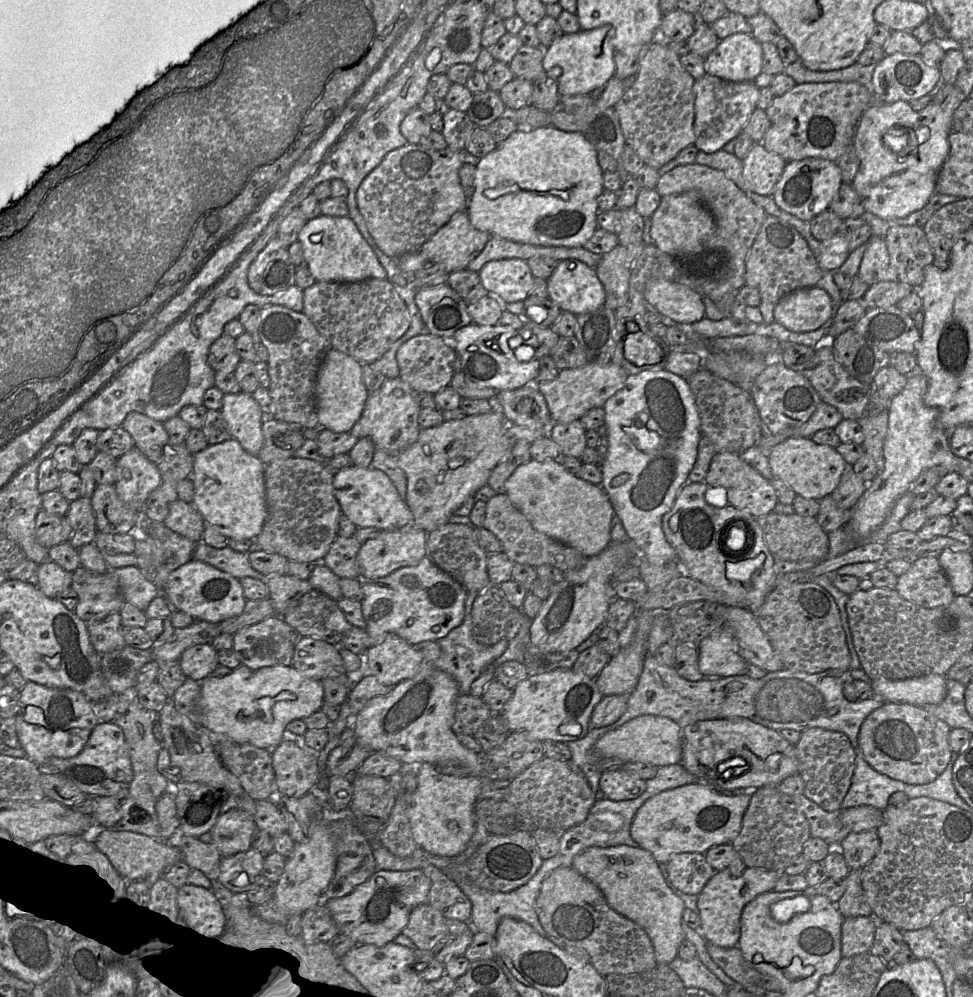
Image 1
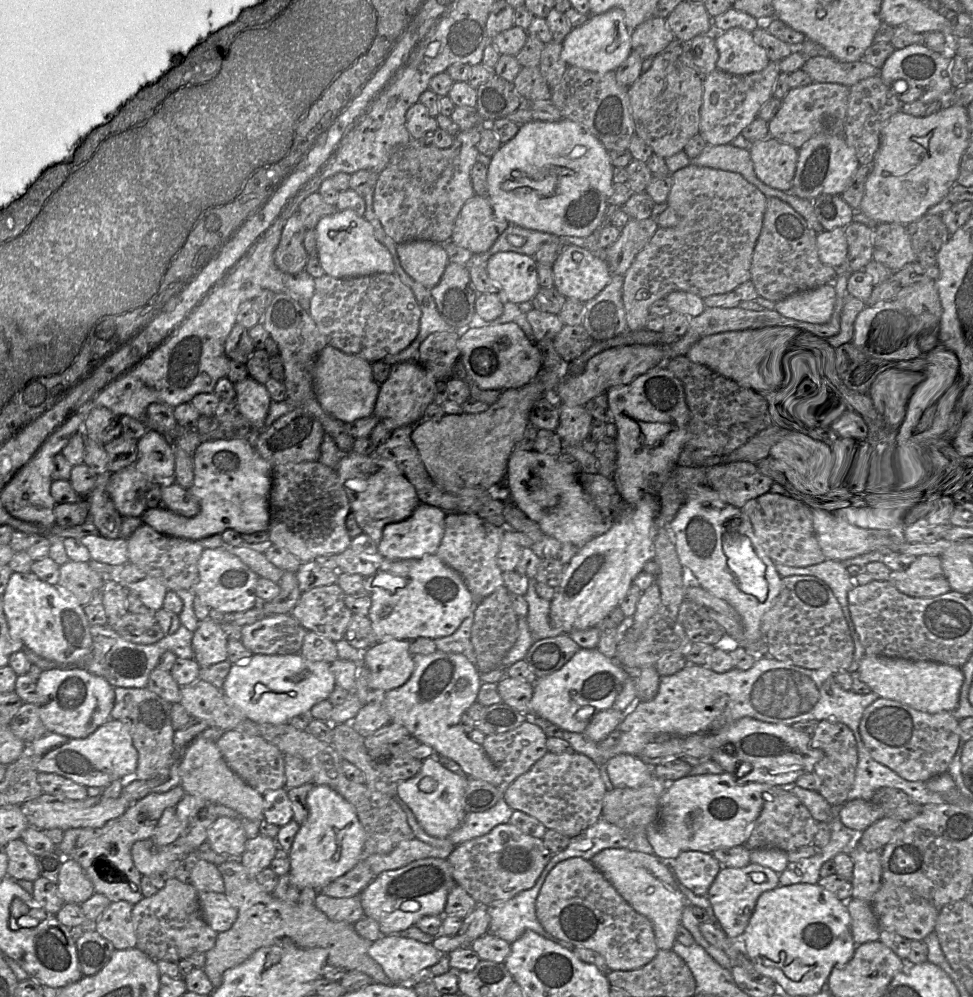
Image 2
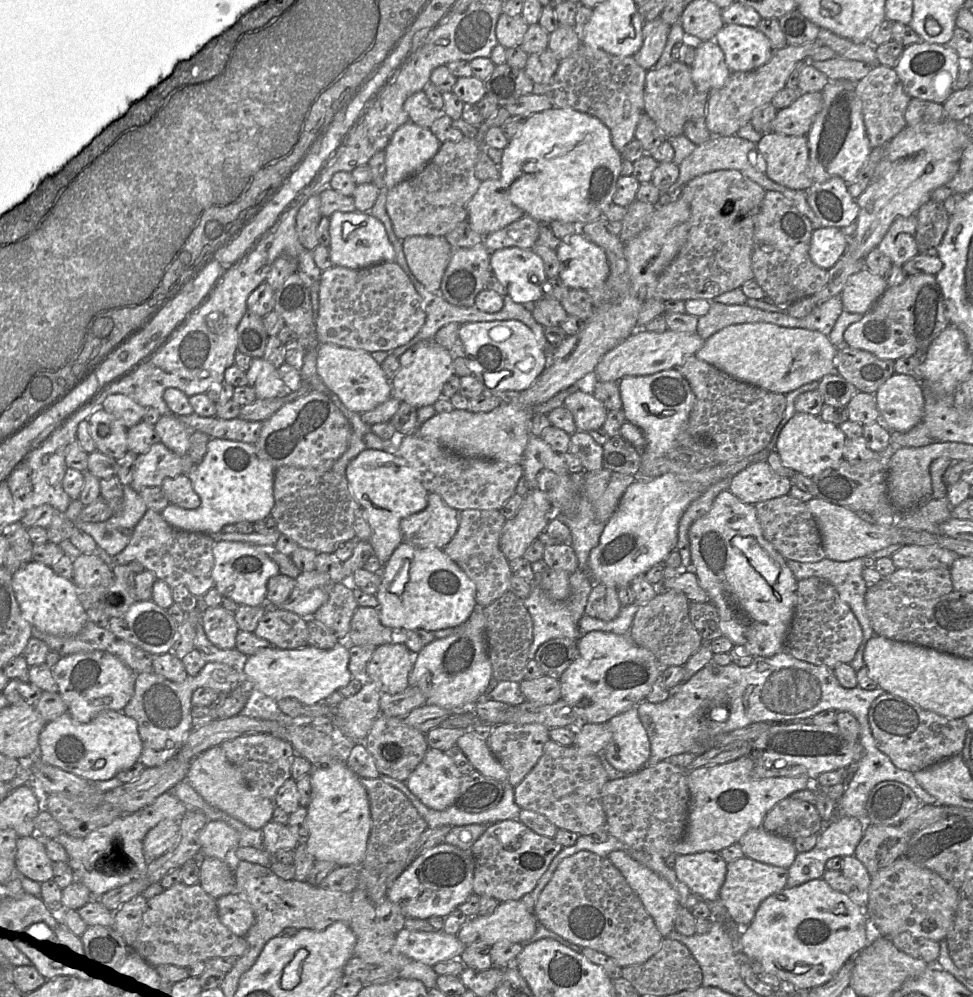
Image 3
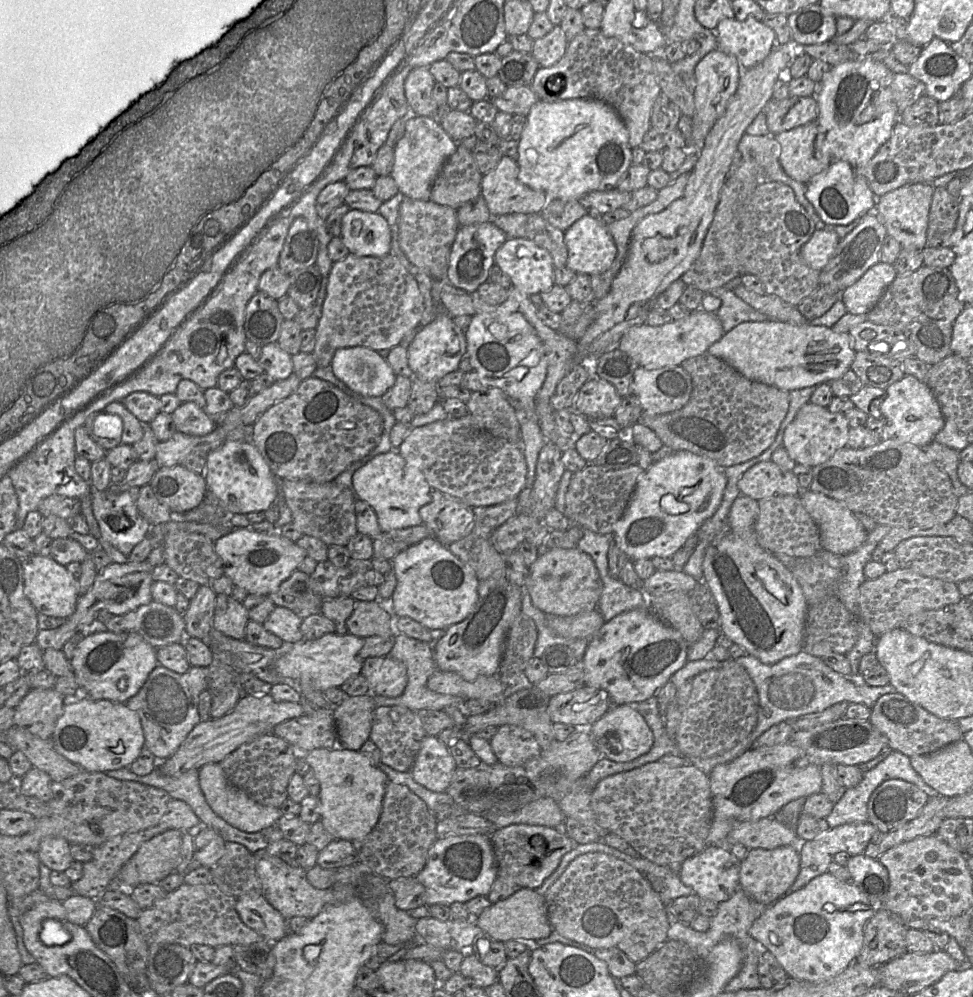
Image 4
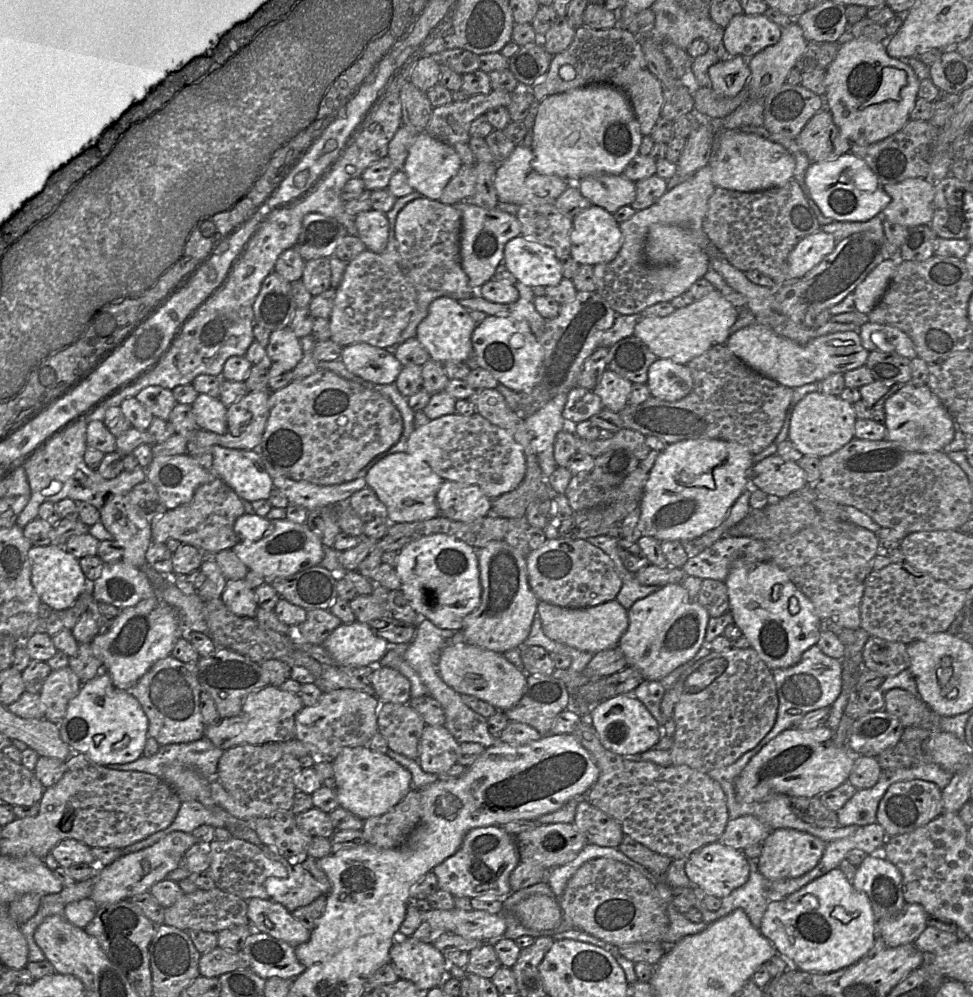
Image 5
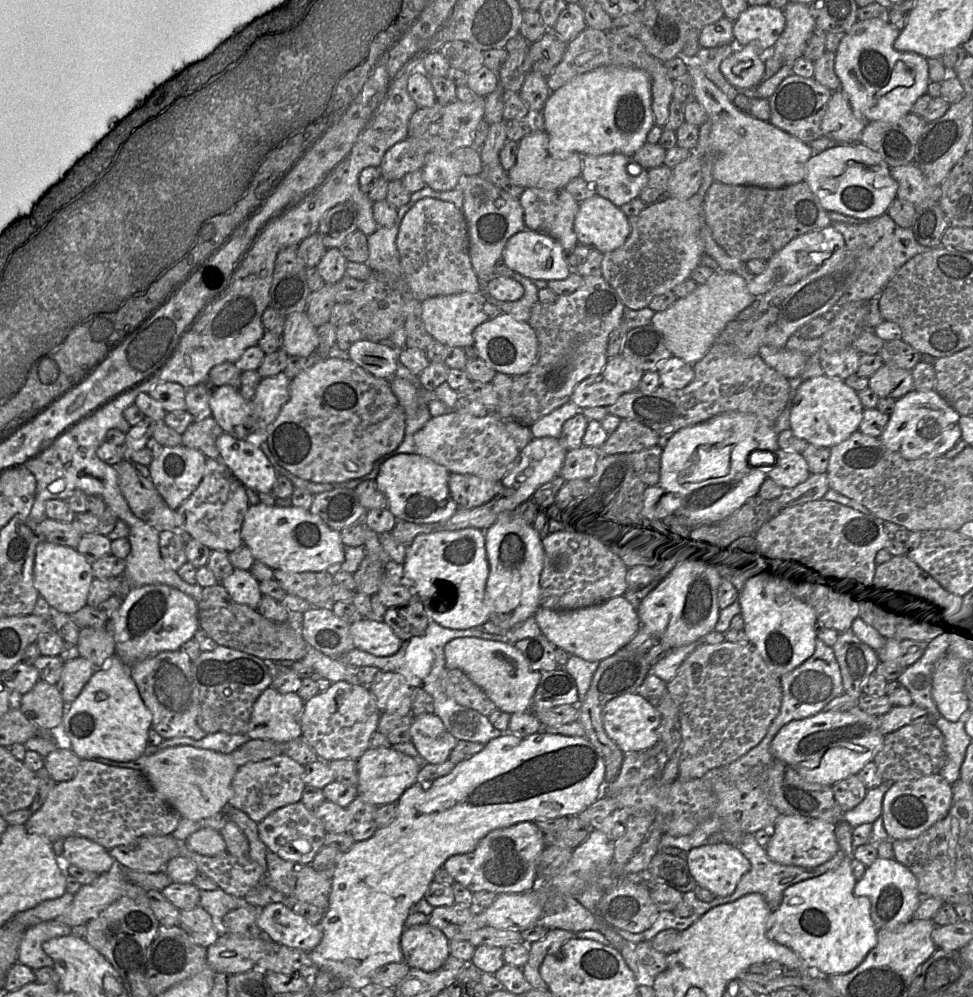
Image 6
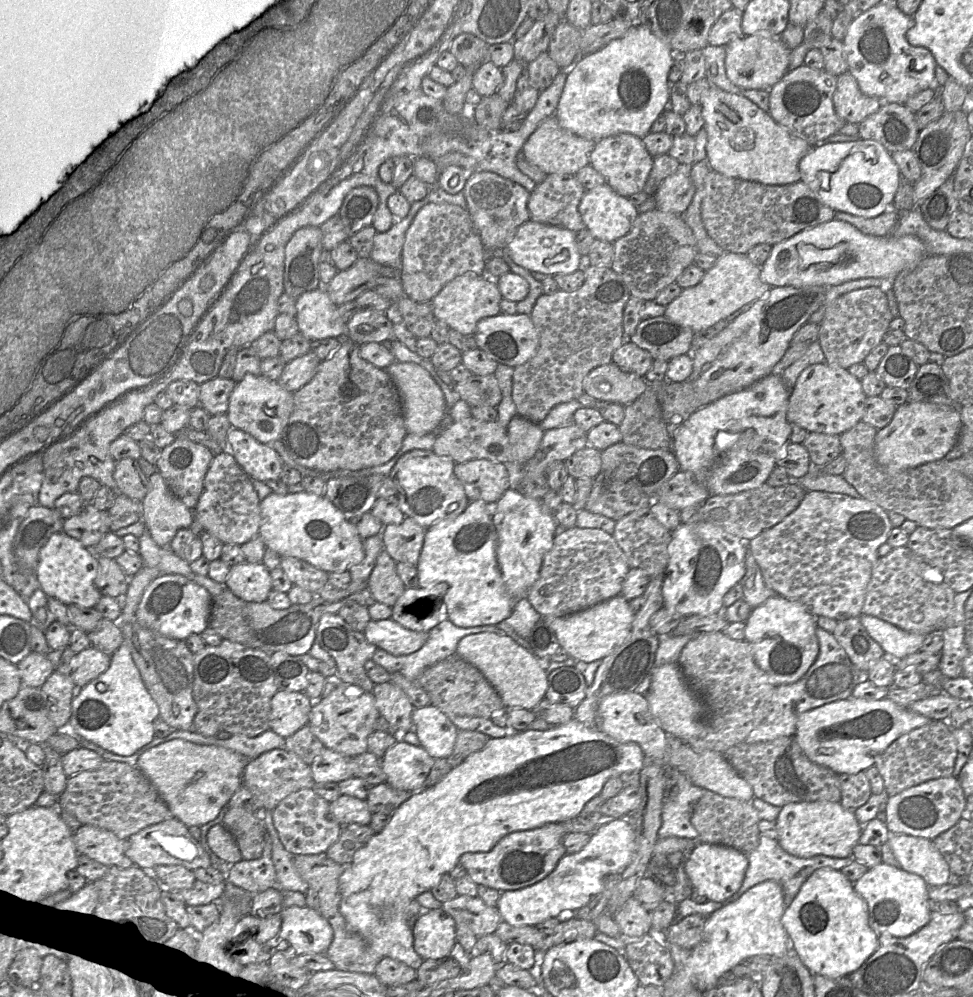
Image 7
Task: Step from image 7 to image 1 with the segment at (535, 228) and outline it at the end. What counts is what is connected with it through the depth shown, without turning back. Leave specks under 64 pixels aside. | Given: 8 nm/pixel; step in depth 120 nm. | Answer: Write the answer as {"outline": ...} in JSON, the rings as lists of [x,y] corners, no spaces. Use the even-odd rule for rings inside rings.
{"outline":[[[504,258],[489,261],[480,271],[483,286],[506,303],[524,301],[530,296],[534,276],[526,260]]]}

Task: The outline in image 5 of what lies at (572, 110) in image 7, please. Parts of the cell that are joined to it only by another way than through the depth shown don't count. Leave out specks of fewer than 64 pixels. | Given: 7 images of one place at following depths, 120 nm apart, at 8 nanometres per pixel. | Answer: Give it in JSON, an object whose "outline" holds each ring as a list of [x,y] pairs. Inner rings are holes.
{"outline":[[[588,85],[548,96],[537,104],[531,146],[532,167],[540,174],[557,175],[570,183],[598,174],[621,175],[638,154],[642,139],[643,135],[626,95],[611,85]]]}

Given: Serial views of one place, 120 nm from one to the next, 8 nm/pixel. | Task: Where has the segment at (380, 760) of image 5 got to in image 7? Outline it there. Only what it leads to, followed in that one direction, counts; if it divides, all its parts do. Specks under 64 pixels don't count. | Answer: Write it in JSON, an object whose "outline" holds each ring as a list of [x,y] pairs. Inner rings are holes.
{"outline":[[[397,741],[381,757],[384,782],[397,790],[416,792],[424,788],[434,761],[420,745]]]}

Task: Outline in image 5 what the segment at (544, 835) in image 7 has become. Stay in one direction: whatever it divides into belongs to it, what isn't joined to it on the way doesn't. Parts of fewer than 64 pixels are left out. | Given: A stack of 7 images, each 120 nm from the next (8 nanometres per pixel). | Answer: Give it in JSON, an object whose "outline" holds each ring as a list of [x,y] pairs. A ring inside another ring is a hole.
{"outline":[[[484,826],[470,830],[456,853],[435,866],[431,872],[437,877],[438,889],[447,891],[454,897],[504,898],[512,892],[509,878],[519,863],[520,855],[515,836],[503,826]]]}

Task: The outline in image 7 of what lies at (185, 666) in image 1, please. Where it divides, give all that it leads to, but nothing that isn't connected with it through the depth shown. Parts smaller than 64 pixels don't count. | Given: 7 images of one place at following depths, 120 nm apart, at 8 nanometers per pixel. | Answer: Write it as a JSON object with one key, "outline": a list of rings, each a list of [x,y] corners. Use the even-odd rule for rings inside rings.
{"outline":[[[262,562],[231,566],[224,584],[236,597],[246,602],[266,601],[272,589],[270,571]]]}

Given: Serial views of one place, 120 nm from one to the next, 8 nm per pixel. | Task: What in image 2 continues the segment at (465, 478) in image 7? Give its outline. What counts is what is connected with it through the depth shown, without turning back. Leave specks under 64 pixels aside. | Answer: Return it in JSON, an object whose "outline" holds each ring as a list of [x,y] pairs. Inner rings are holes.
{"outline":[[[420,503],[410,517],[387,525],[378,543],[378,553],[388,560],[419,559],[435,554],[444,535],[447,512],[441,508]]]}

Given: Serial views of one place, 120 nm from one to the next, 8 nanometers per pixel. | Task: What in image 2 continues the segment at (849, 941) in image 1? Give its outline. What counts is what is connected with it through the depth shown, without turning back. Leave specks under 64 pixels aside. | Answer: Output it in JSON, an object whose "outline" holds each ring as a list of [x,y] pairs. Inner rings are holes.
{"outline":[[[854,898],[846,903],[851,917],[851,934],[856,945],[879,940],[881,928],[871,904]]]}

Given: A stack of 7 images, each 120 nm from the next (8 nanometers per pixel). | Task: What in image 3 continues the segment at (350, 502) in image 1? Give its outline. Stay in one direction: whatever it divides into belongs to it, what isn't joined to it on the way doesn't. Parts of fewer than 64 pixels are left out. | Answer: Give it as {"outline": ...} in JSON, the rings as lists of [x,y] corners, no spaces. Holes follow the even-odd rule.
{"outline":[[[363,450],[349,462],[345,475],[353,497],[365,511],[371,528],[370,543],[384,568],[394,550],[404,542],[400,527],[402,520],[427,507],[429,492],[406,460],[384,450]]]}

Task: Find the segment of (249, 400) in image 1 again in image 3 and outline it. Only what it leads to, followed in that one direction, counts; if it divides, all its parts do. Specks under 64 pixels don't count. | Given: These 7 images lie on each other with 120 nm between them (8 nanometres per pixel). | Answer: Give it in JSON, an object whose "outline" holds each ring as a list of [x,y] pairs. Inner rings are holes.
{"outline":[[[253,358],[246,375],[247,386],[255,389],[258,399],[270,399],[291,393],[286,389],[278,368],[263,358]]]}

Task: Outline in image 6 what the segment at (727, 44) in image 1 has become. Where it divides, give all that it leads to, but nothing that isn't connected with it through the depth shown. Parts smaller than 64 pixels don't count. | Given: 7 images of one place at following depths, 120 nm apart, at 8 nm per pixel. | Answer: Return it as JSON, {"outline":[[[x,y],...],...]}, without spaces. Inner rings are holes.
{"outline":[[[770,5],[748,6],[734,20],[736,47],[753,45],[760,50],[772,48],[785,26],[784,10]]]}

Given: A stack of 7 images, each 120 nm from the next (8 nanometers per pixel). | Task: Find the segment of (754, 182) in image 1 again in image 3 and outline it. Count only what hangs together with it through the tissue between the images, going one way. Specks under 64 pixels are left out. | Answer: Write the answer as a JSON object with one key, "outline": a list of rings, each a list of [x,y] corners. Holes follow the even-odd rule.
{"outline":[[[771,131],[763,134],[757,142],[757,150],[764,162],[766,175],[774,182],[790,189],[804,191],[814,184],[808,176],[809,148],[807,135],[787,136]]]}

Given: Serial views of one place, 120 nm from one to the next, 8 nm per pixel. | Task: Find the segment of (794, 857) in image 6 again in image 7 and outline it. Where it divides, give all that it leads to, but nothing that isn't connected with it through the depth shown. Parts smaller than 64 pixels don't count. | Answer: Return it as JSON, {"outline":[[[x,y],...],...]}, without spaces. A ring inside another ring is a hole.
{"outline":[[[830,801],[788,803],[781,808],[775,822],[781,847],[789,854],[802,858],[815,855],[836,858],[852,856],[863,829],[854,810],[845,808],[840,802]]]}

